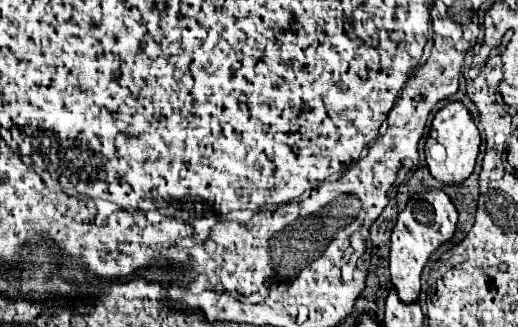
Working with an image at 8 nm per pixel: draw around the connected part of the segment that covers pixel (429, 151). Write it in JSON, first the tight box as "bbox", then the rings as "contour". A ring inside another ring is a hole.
{"bbox":[425,102,481,184],"contour":[[[449,102],[445,104],[433,118],[431,132],[425,140],[425,158],[427,166],[431,170],[431,176],[443,184],[451,182],[463,182],[475,166],[477,154],[479,154],[481,136],[475,126],[475,120],[471,112],[465,108],[463,102]]]}

